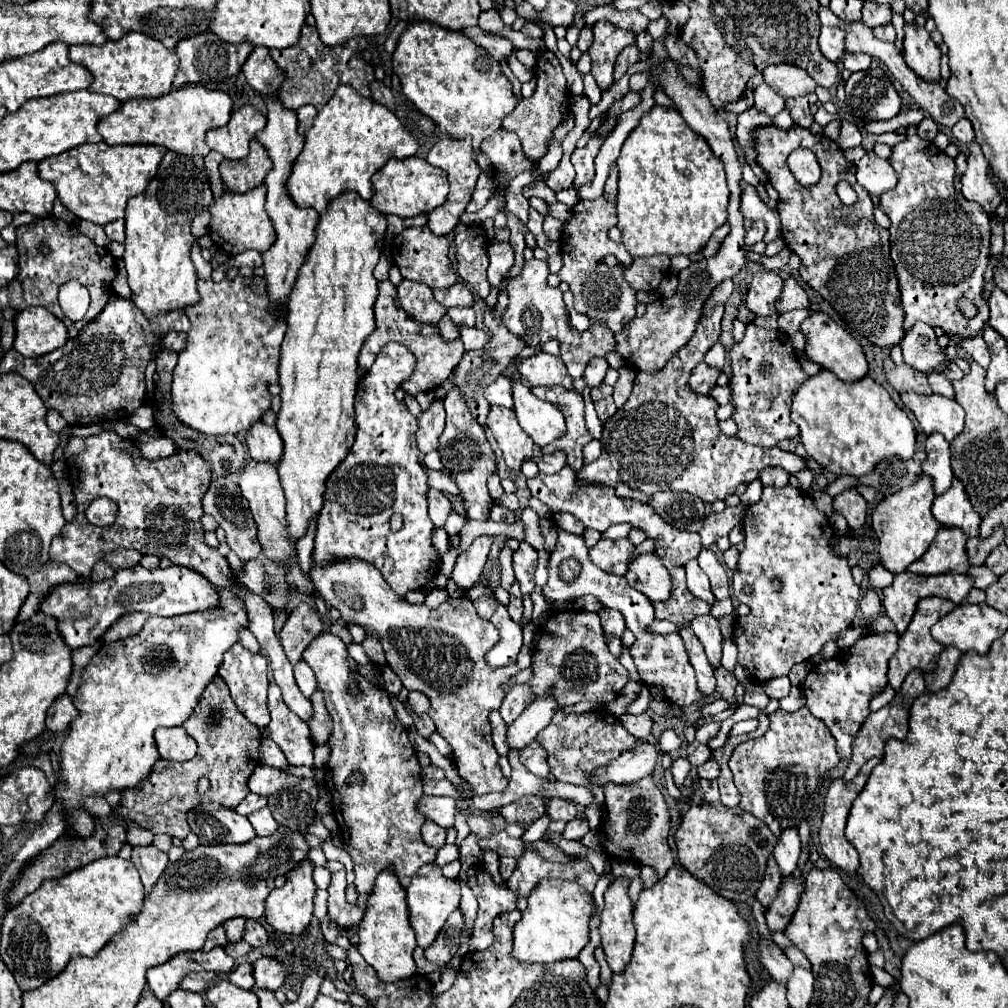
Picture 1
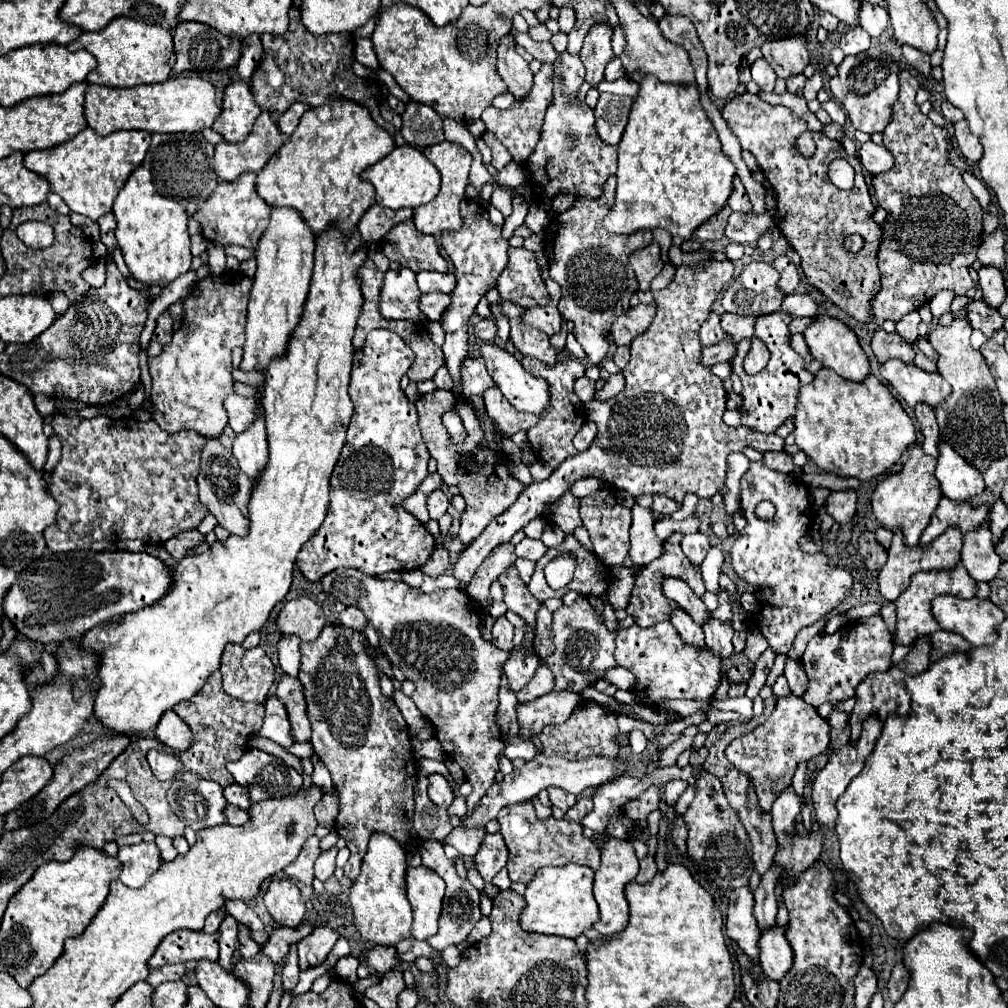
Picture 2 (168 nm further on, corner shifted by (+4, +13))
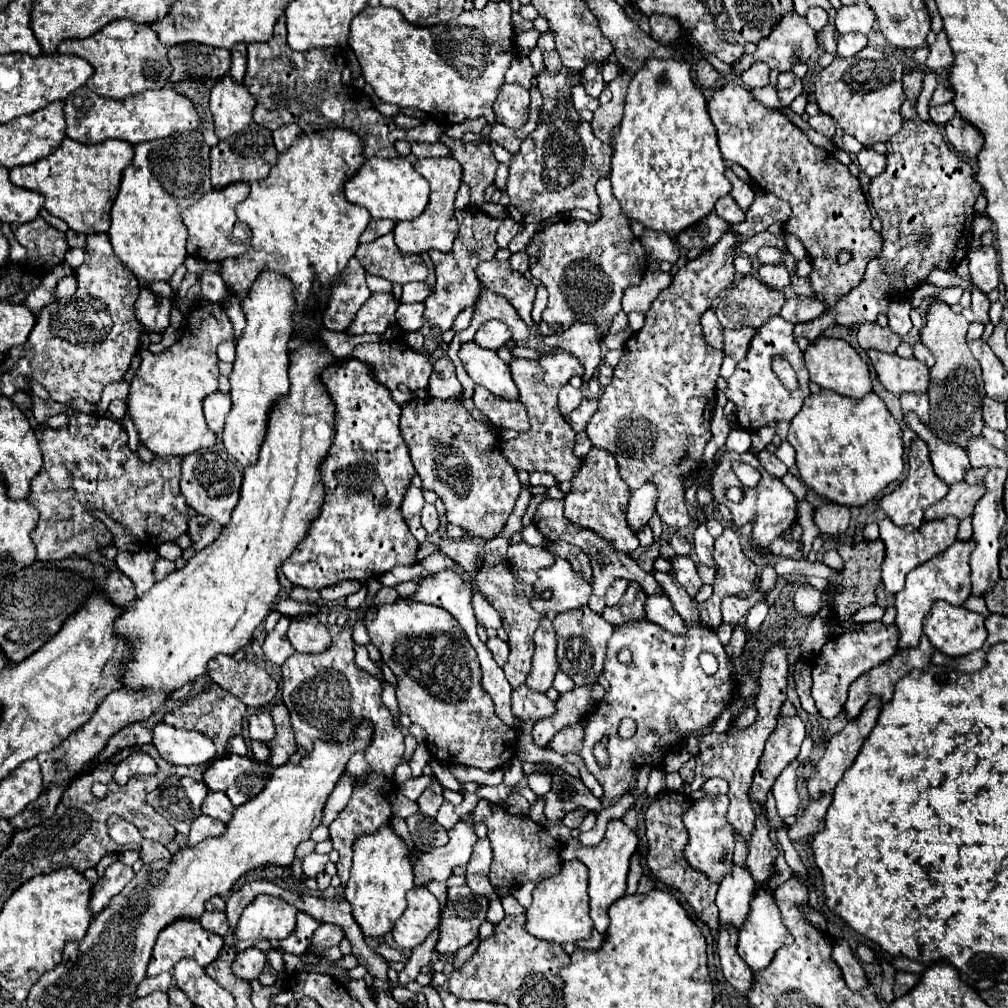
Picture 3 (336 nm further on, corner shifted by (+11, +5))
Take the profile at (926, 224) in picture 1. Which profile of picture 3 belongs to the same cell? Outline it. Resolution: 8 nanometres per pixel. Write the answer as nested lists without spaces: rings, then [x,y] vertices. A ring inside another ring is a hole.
[[[913,68],[903,76],[907,96],[901,106],[903,128],[887,142],[887,168],[883,174],[875,176],[869,186],[873,208],[883,224],[883,248],[879,256],[869,262],[861,284],[817,320],[797,324],[795,336],[817,340],[831,322],[839,326],[875,322],[879,312],[887,312],[891,298],[909,298],[935,266],[951,270],[959,256],[967,252],[967,248],[959,248],[959,244],[961,240],[971,240],[971,222],[975,218],[973,204],[977,196],[983,194],[983,188],[973,176],[973,166],[943,140],[939,126],[919,118],[915,104],[921,94],[923,76],[923,68]]]

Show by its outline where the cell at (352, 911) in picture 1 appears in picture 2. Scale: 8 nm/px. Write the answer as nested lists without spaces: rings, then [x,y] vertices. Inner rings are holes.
[[[332,848],[330,852],[320,854],[320,858],[316,860],[314,872],[316,872],[316,878],[320,882],[326,882],[330,876],[334,876],[334,870],[336,870],[336,852],[338,852],[338,848]]]

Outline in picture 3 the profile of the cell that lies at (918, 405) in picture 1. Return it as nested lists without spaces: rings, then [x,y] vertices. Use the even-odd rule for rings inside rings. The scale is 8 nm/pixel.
[[[867,350],[867,356],[887,390],[901,392],[927,392],[929,368],[917,358],[901,358],[897,354]]]

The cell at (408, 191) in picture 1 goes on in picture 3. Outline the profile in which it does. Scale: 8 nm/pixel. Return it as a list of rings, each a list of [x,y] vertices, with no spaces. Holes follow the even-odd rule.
[[[365,158],[361,168],[353,174],[353,178],[345,184],[345,198],[351,204],[363,206],[369,210],[373,218],[389,218],[389,220],[413,220],[419,216],[429,202],[429,184],[423,176],[419,176],[407,158]]]

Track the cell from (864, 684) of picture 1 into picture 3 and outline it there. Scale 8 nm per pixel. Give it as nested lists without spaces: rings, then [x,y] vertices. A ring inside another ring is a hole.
[[[867,622],[861,632],[845,632],[841,636],[831,638],[819,656],[815,658],[813,666],[813,688],[811,696],[815,700],[815,706],[823,718],[837,716],[845,702],[847,702],[847,688],[849,684],[869,672],[873,666],[885,662],[889,656],[893,656],[899,648],[899,630],[895,624],[883,624],[883,622]]]

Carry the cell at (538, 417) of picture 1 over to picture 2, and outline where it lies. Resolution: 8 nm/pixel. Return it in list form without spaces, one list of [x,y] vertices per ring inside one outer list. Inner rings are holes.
[[[492,344],[482,346],[482,356],[490,376],[496,380],[496,386],[516,410],[530,412],[540,418],[550,408],[548,384],[530,376],[516,356]]]

